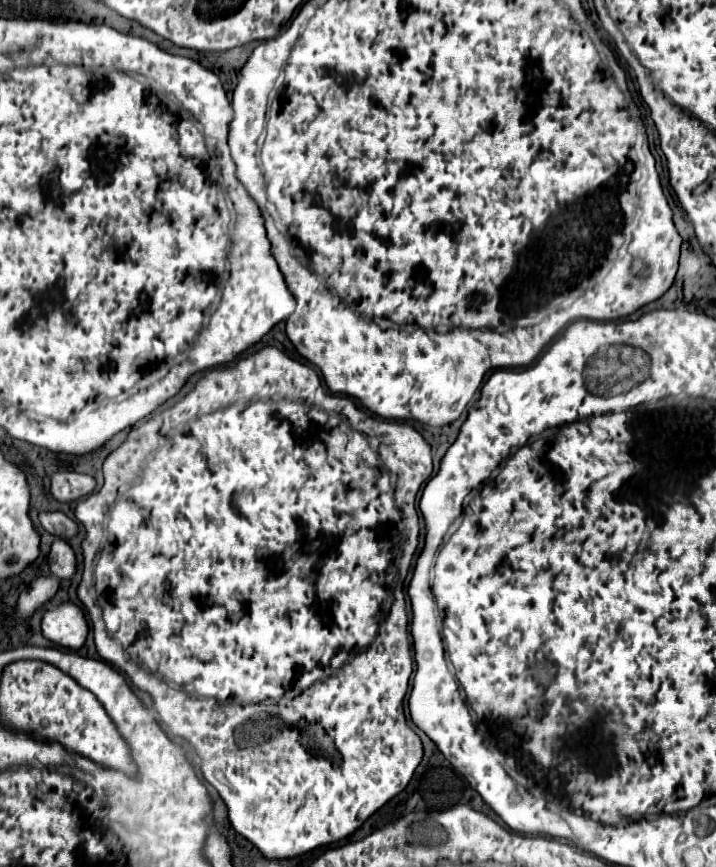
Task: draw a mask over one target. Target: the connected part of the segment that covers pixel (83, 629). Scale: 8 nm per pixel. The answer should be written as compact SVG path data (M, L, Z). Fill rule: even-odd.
M64 602L48 610L42 618L42 634L62 648L80 650L88 638L88 622L82 608Z

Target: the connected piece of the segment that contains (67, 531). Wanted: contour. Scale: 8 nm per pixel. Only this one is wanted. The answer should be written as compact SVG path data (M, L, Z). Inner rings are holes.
M42 512L40 514L40 524L46 532L50 532L52 536L70 540L78 534L78 526L74 520L70 520L66 514L62 512Z

